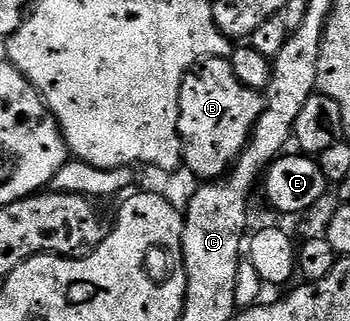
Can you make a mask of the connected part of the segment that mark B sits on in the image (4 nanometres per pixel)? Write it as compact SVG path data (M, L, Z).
M227 58L201 59L188 70L180 86L180 120L178 131L184 152L183 166L189 167L200 181L215 181L228 174L240 152L248 145L260 114L264 112L264 95L248 88L238 79Z

